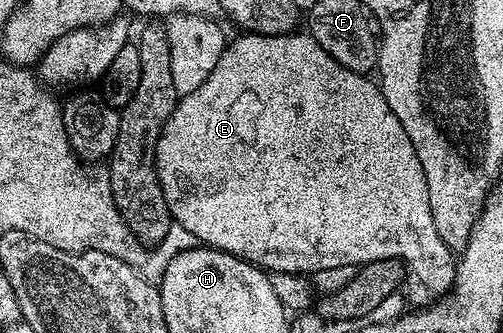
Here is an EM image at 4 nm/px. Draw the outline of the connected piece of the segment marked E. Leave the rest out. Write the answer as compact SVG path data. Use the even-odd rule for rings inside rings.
M303 31L290 32L287 36L240 34L233 44L231 41L225 47L210 78L206 78L198 90L177 99L176 109L164 123L158 138L156 173L173 221L190 230L190 234L194 234L201 245L234 254L269 274L285 272L291 276L311 277L318 270L334 270L334 266L359 268L379 260L401 260L407 271L411 275L413 272L430 291L440 294L451 292L456 282L457 257L436 229L426 174L422 174L422 162L418 162L414 142L410 142L402 122L398 122L398 114L390 110L390 102L386 102L379 83L375 79L368 79L372 78L354 70L346 70L346 66L334 62L334 58L330 58L330 54L318 46L316 39Z

